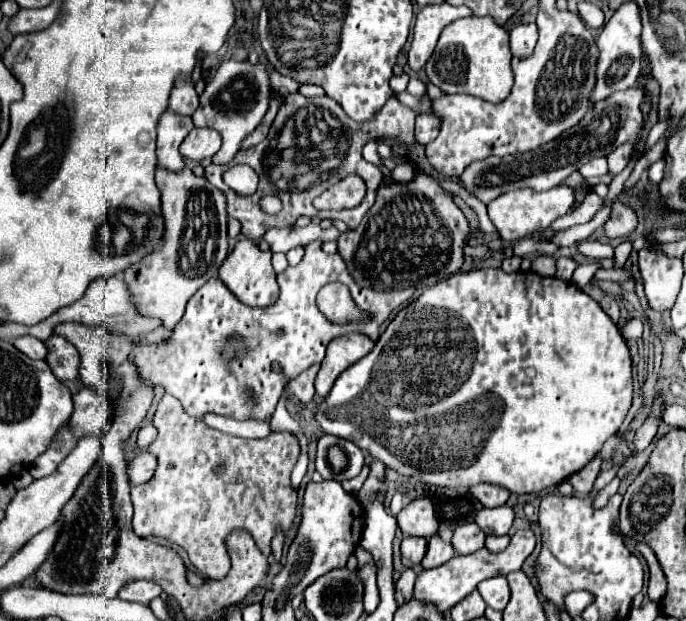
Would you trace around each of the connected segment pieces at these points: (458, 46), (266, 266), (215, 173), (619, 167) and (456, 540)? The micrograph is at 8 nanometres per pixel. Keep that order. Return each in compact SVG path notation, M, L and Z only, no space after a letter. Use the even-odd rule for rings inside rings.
M467 17L447 25L425 65L425 73L443 93L467 93L489 103L503 101L513 87L509 33L491 17Z
M241 237L233 251L227 255L225 263L219 267L219 279L229 287L229 291L249 307L269 307L279 295L275 271L271 267L271 253L261 251L255 241Z
M209 165L209 167L205 167L205 179L209 179L209 183L213 183L213 185L219 187L221 191L225 191L223 167L219 167L219 165Z
M625 143L625 147L617 147L617 151L613 151L609 157L607 157L607 163L609 163L609 171L611 173L621 173L625 167L627 167L627 163L629 163L629 159L631 159L631 155L633 155L633 143Z
M465 523L465 525L455 527L451 543L453 543L455 551L461 553L461 555L475 553L475 551L479 551L483 547L485 533L475 523Z

